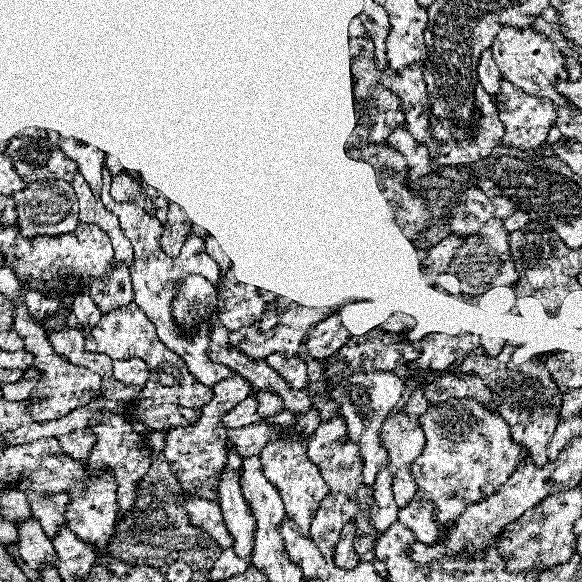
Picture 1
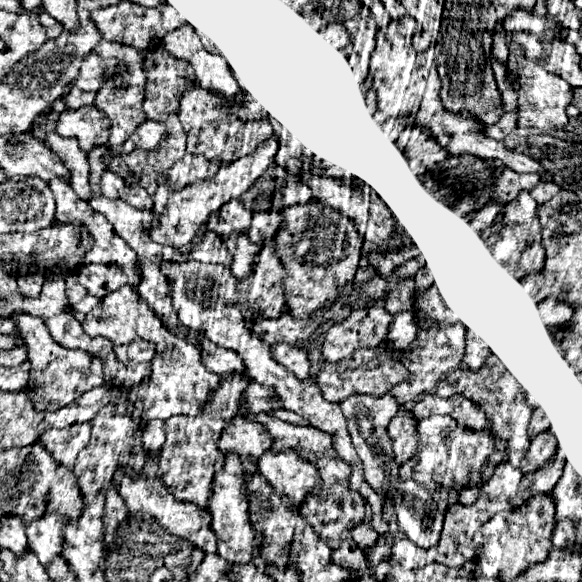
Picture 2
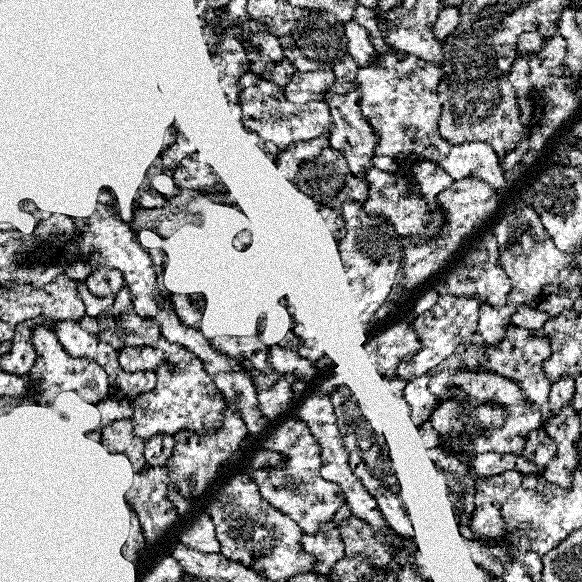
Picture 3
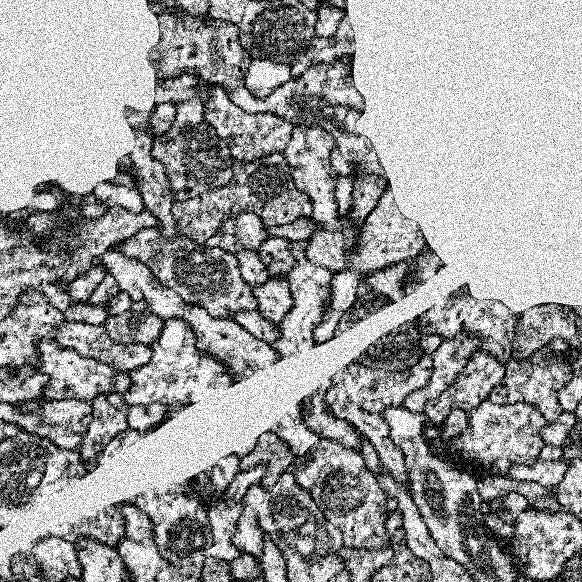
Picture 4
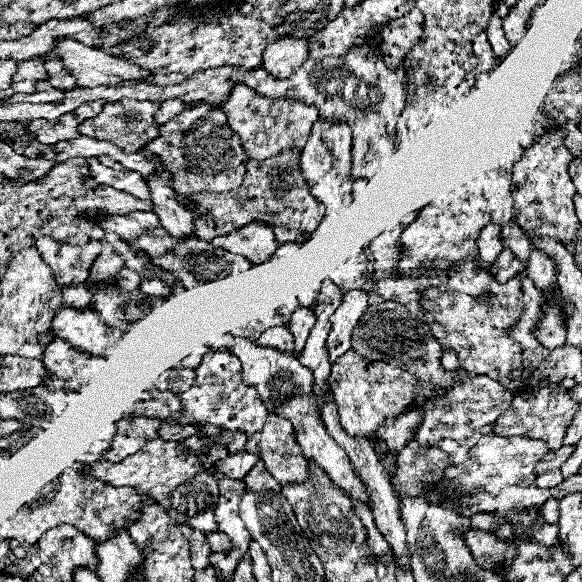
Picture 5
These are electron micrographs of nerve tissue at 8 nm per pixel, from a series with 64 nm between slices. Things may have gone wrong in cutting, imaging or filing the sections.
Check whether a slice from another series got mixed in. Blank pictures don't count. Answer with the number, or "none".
none

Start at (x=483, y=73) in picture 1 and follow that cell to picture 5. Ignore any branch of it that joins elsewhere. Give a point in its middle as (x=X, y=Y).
(x=496, y=36)

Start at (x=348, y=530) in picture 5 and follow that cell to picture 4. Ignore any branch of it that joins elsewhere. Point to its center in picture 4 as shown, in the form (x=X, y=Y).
(x=357, y=504)

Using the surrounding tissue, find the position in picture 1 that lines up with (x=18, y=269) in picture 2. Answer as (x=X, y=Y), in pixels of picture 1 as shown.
(x=40, y=279)

